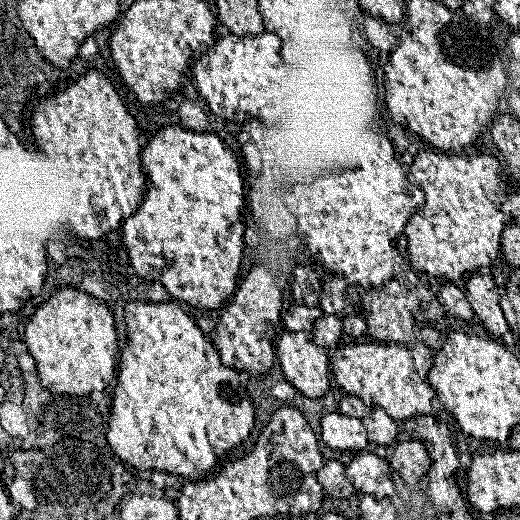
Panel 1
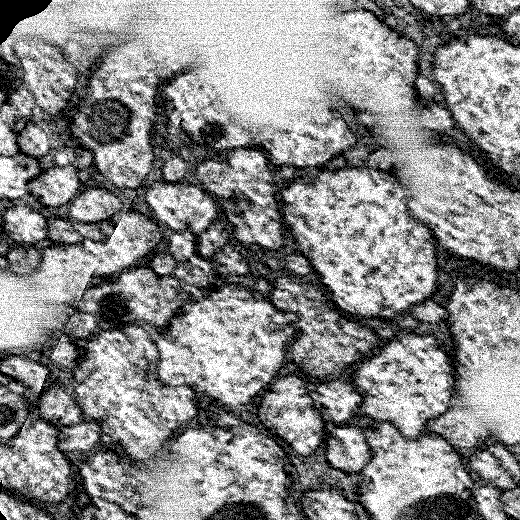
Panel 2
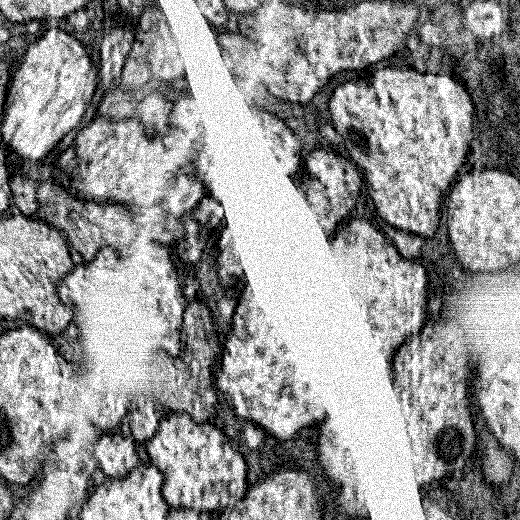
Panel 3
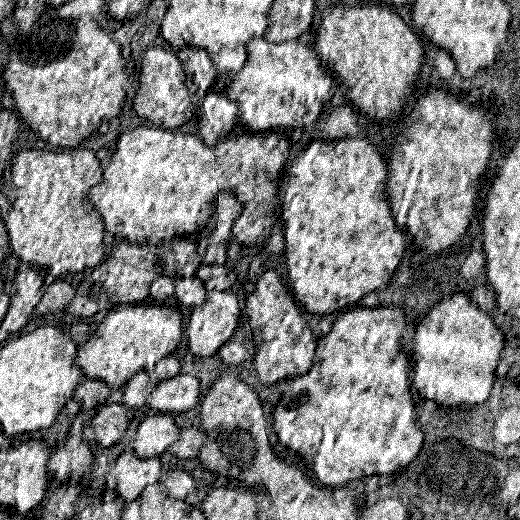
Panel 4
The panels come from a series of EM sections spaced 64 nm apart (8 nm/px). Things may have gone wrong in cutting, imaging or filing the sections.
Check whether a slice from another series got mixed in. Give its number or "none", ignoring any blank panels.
none

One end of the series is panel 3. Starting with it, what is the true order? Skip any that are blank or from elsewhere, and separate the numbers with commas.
3, 1, 4, 2

